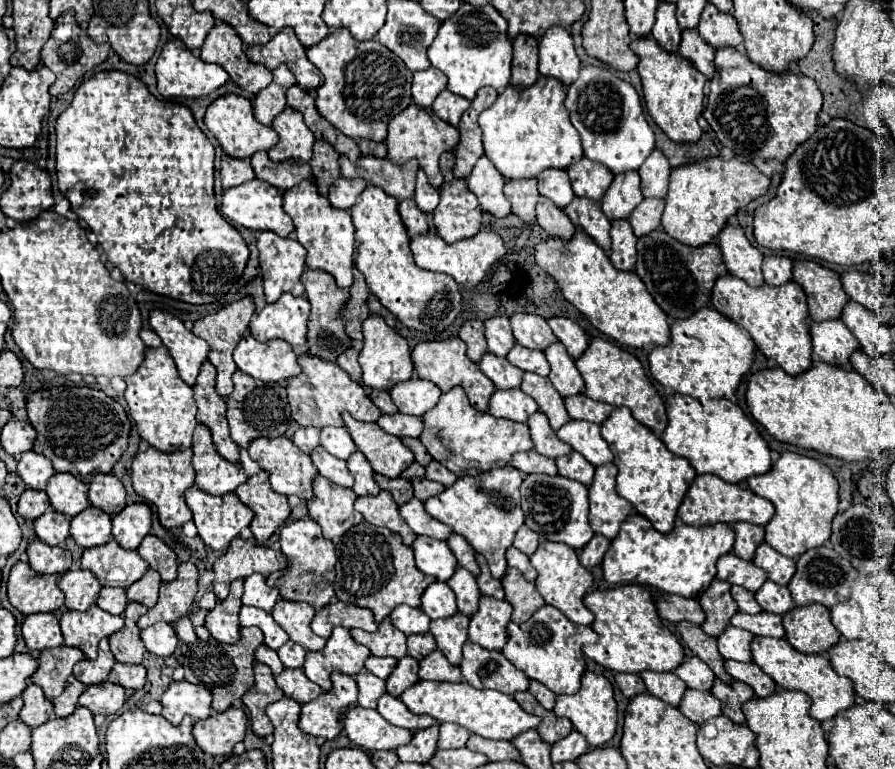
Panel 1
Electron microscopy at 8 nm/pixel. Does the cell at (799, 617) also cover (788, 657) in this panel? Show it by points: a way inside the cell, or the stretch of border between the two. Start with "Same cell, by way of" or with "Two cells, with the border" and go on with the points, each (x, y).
Two cells, with the border (785, 637), (785, 639), (796, 650), (798, 650), (798, 652), (803, 652), (806, 654), (826, 654)

